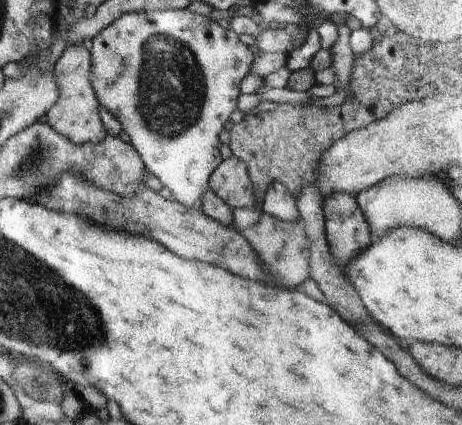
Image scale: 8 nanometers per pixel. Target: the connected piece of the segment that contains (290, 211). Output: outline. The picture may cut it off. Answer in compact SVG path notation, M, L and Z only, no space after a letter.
M281 182L269 186L262 202L262 210L287 223L295 223L300 217L295 198L288 194Z

